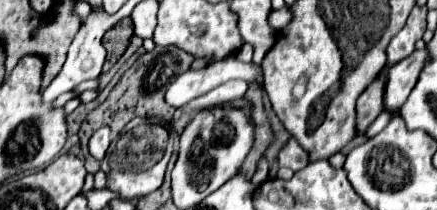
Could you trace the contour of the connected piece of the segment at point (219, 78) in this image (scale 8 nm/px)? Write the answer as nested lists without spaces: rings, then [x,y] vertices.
[[[231,56],[221,62],[213,62],[199,70],[187,70],[181,74],[167,90],[165,100],[173,108],[183,108],[193,98],[207,94],[209,90],[225,84],[227,80],[241,78],[247,84],[263,84],[263,70],[257,64],[245,64],[237,60],[237,56]]]

